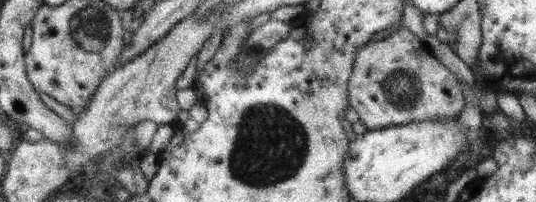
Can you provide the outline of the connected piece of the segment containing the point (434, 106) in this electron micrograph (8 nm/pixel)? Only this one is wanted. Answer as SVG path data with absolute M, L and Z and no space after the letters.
M403 27L391 32L389 36L379 40L371 40L365 45L358 46L352 59L351 76L348 84L348 105L353 109L368 130L384 128L399 124L425 122L435 118L457 117L464 108L462 87L449 69L431 54L423 43Z

